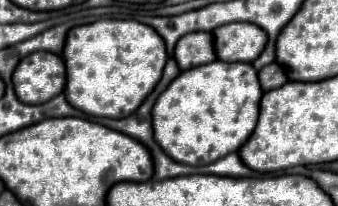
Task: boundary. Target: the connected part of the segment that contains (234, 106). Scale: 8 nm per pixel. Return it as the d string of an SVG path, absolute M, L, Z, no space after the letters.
M212 61L182 71L154 105L154 139L174 159L186 165L208 165L234 153L256 127L262 87L252 63Z

